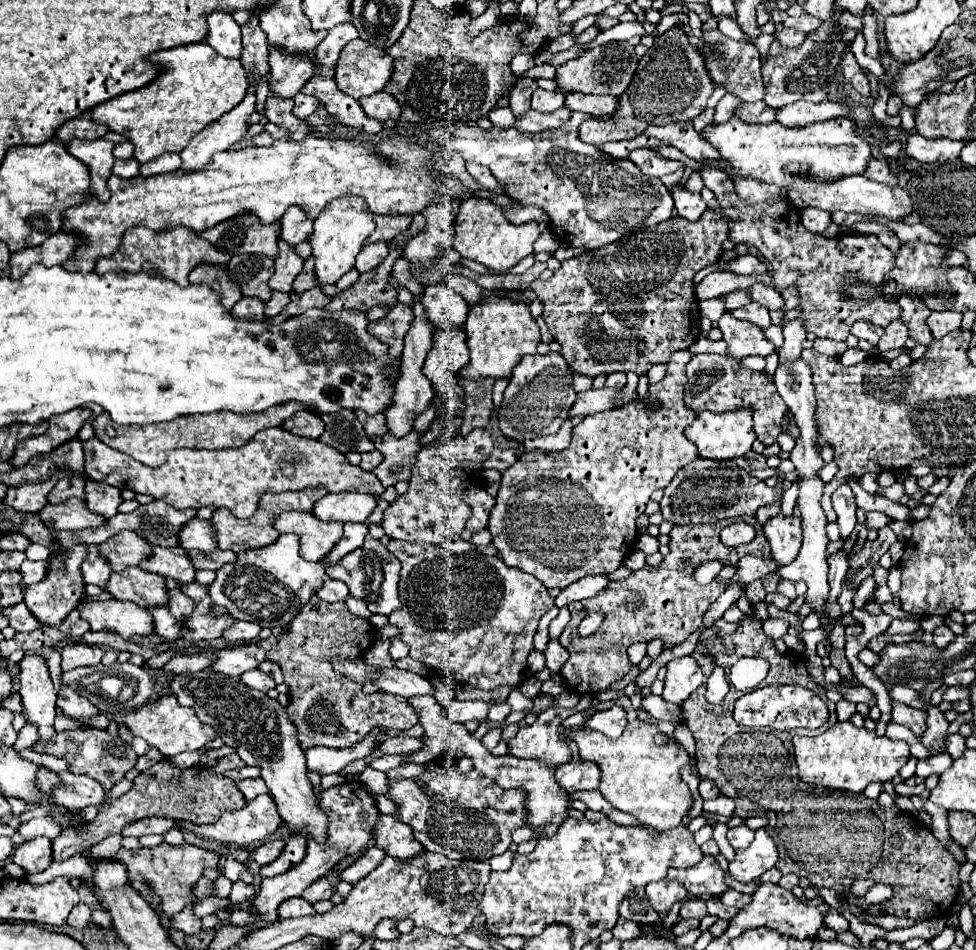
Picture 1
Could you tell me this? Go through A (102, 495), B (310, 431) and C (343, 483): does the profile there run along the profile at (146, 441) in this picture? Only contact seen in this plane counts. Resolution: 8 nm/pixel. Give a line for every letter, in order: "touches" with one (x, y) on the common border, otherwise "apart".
A: apart
B: touches (289, 416)
C: touches (181, 447)

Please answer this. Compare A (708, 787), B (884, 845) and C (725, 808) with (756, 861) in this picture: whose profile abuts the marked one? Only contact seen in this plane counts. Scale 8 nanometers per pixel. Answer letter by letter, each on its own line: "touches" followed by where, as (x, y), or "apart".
A: apart
B: touches (775, 845)
C: apart

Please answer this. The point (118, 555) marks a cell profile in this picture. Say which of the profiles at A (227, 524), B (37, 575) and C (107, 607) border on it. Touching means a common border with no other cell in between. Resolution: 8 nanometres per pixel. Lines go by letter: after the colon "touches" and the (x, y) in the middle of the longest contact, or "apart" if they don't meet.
A: apart
B: apart
C: apart

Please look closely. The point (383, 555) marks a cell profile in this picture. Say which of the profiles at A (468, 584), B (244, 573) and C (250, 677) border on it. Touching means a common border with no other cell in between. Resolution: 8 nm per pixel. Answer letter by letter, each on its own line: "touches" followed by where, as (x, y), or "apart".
A: touches (399, 578)
B: touches (325, 571)
C: apart

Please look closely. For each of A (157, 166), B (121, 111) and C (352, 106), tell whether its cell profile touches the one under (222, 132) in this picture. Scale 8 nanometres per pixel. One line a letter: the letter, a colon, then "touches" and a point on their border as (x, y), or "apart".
A: touches (181, 160)
B: touches (213, 121)
C: apart

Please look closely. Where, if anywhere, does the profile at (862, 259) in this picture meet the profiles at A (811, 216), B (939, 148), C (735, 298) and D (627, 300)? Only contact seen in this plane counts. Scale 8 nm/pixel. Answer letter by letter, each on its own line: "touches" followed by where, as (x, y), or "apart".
A: touches (807, 227)
B: apart
C: apart
D: touches (728, 223)

